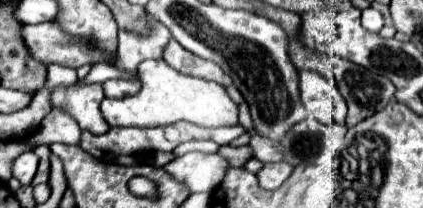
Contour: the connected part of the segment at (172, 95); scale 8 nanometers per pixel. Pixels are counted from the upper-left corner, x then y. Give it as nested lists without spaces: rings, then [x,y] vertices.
[[[147,59],[139,65],[141,91],[123,99],[103,99],[101,113],[111,127],[157,127],[177,121],[189,121],[201,127],[237,125],[237,105],[229,99],[225,87],[177,73],[163,59]]]

